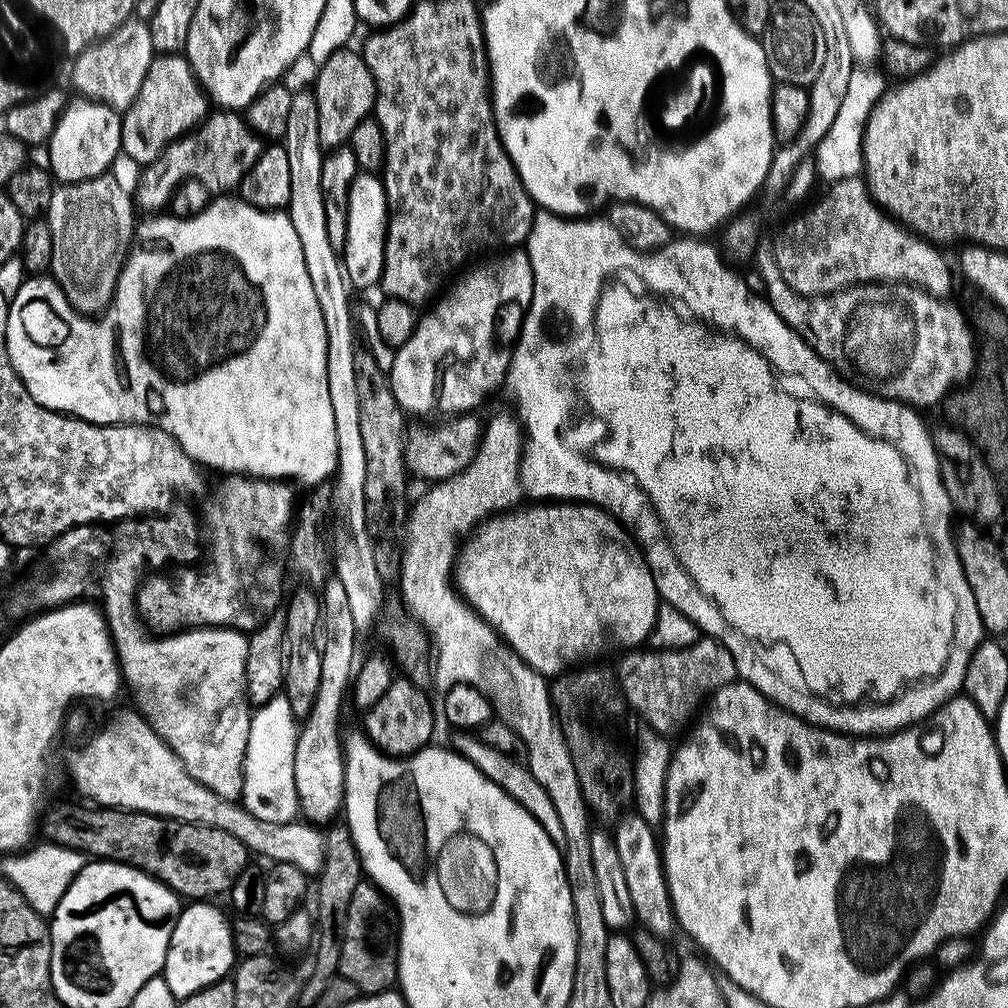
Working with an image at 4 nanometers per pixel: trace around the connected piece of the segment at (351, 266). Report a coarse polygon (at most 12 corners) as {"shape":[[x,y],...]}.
{"shape":[[357,171],[348,195],[342,267],[353,289],[384,269],[383,179]]}

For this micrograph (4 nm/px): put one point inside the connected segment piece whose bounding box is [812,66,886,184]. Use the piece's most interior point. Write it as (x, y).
(839, 155)

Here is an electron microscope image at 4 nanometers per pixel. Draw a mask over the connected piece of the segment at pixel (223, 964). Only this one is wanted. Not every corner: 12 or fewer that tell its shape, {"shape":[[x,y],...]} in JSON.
{"shape":[[212,902],[181,907],[163,977],[183,998],[225,979],[233,925]]}

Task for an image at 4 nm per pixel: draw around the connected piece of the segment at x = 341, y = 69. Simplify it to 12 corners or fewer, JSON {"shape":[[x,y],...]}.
{"shape":[[339,48],[316,71],[318,138],[347,145],[376,107],[359,51]]}

